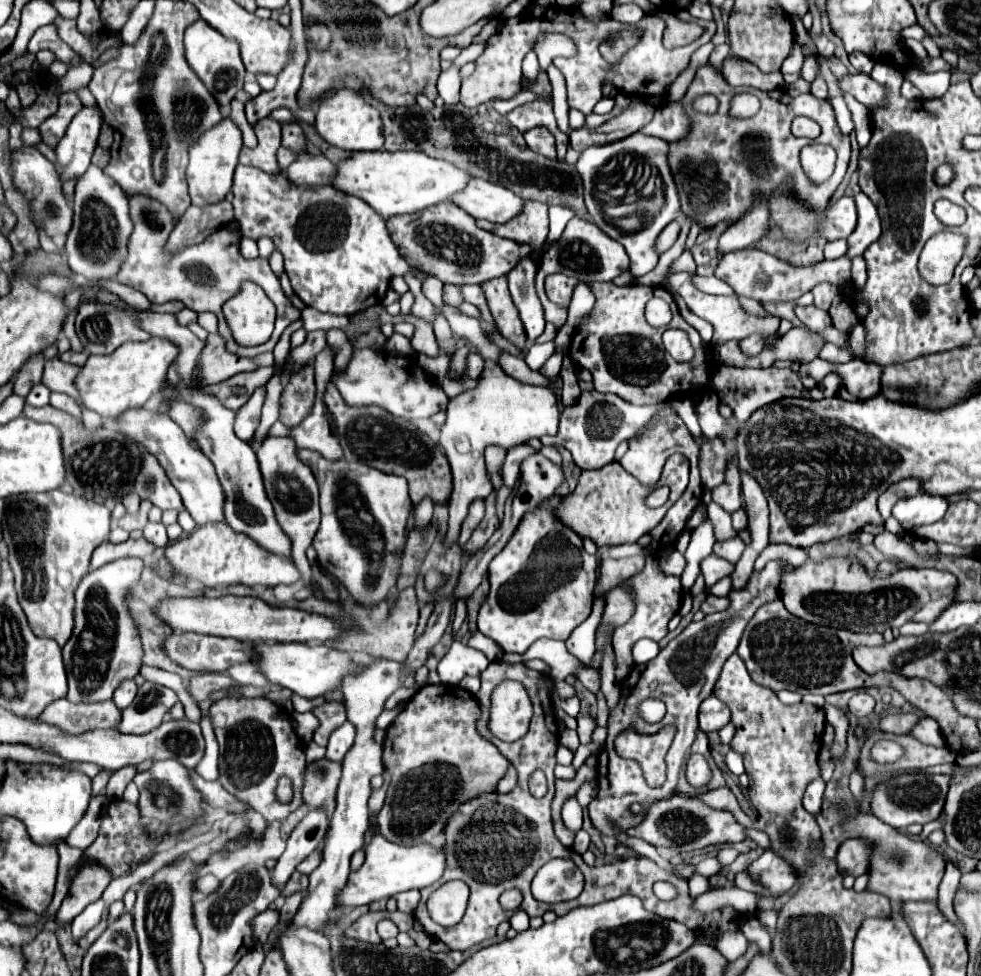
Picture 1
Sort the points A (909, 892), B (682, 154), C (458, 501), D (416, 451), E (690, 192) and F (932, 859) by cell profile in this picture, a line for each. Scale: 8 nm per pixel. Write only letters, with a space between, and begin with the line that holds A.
A F
B E
C
D

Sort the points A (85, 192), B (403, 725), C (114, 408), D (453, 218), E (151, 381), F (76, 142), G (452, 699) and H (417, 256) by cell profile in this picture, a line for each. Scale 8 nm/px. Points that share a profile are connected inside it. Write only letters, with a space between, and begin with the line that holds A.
A
B G
C E
D H
F

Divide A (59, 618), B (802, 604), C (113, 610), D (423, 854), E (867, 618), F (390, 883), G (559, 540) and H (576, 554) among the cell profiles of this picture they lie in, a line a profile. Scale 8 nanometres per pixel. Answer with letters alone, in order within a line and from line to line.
A
B E
C
D F
G H

